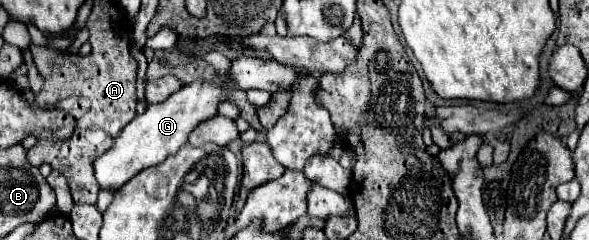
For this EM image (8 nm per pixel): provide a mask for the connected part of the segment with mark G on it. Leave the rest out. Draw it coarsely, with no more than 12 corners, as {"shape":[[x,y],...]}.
{"shape":[[192,82],[148,104],[94,162],[102,190],[160,164],[216,114],[224,90]]}

